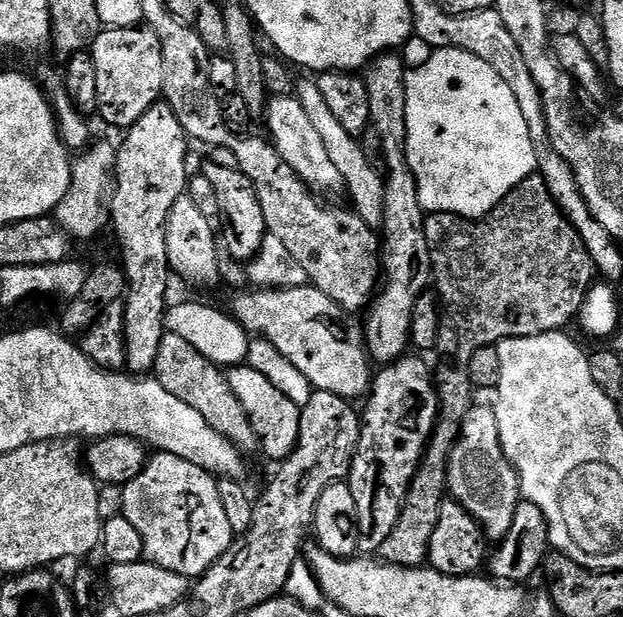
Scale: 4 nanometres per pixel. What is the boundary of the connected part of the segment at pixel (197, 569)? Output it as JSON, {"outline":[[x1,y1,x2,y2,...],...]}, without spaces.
{"outline":[[157,451,146,460,141,474,122,488,122,514,142,536,144,556,151,564,190,579,207,572,235,540,231,523,227,523,227,515,223,512,214,474,203,467,195,467,195,463,187,463,187,459,179,459,179,455]]}

